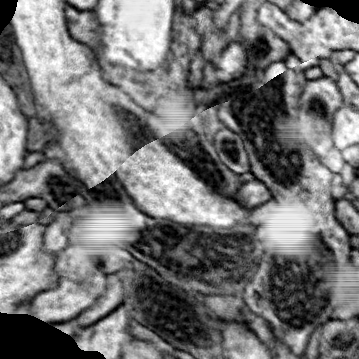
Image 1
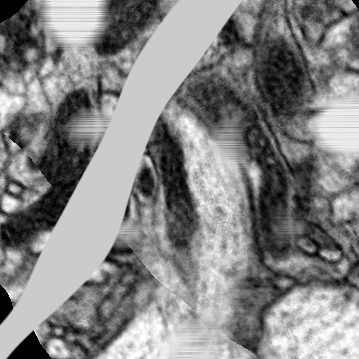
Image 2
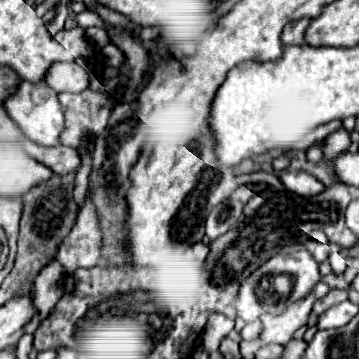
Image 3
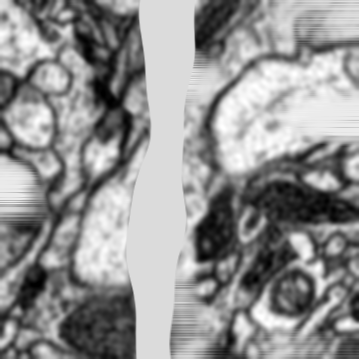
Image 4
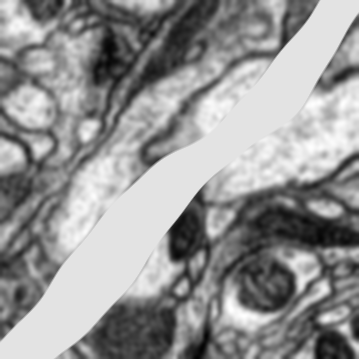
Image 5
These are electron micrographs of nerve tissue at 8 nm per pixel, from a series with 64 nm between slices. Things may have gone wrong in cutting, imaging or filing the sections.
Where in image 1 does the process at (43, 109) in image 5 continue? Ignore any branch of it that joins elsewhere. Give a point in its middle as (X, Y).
(69, 297)

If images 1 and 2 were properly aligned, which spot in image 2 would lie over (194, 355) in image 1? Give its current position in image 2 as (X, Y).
(289, 31)

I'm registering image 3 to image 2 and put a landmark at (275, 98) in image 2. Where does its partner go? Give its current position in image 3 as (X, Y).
(67, 199)

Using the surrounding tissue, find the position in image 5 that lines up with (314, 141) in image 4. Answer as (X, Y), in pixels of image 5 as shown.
(322, 172)

